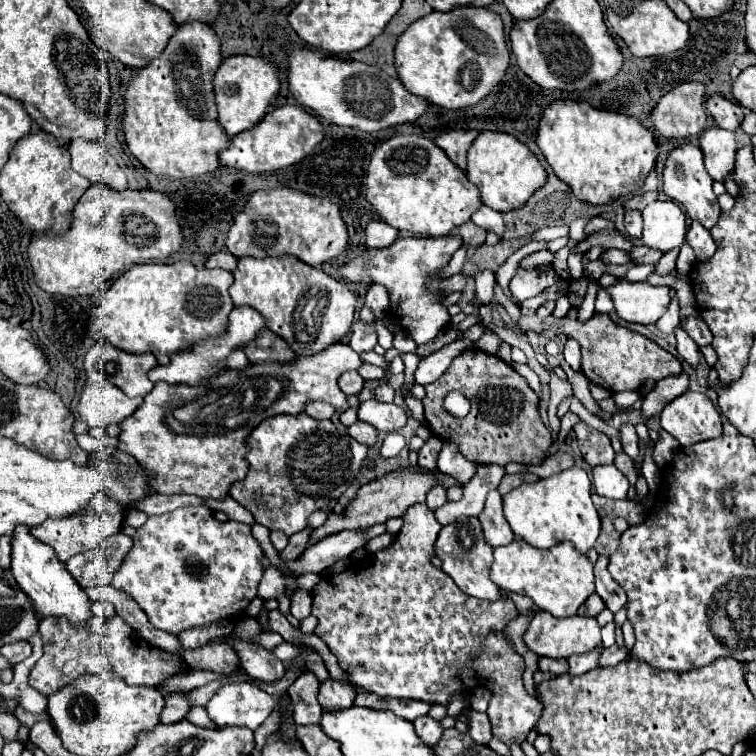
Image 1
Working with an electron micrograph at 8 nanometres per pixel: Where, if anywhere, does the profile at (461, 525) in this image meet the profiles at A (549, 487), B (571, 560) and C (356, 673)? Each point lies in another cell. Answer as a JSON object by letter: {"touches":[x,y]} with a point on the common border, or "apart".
{"A":"apart","B":{"touches":[489,573]},"C":{"touches":[465,592]}}

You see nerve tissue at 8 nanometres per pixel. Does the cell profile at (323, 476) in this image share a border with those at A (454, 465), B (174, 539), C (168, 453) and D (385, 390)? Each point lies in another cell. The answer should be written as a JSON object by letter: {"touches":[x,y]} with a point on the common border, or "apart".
{"A":"apart","B":{"touches":[263,525]},"C":{"touches":[248,446]},"D":"apart"}

